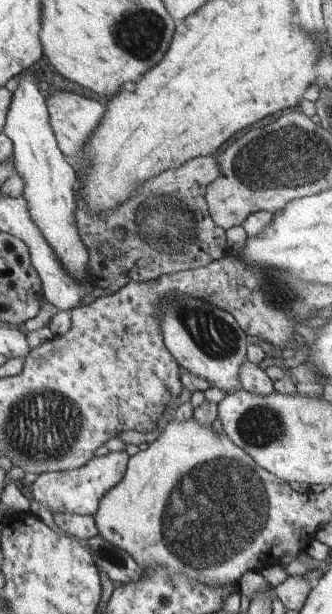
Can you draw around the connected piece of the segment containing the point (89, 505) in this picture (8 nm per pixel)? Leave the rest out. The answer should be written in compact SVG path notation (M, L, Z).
M132 450L110 452L108 455L92 457L84 466L69 471L42 473L32 483L32 498L38 504L46 506L50 512L94 515L100 499L114 488L124 476Z

